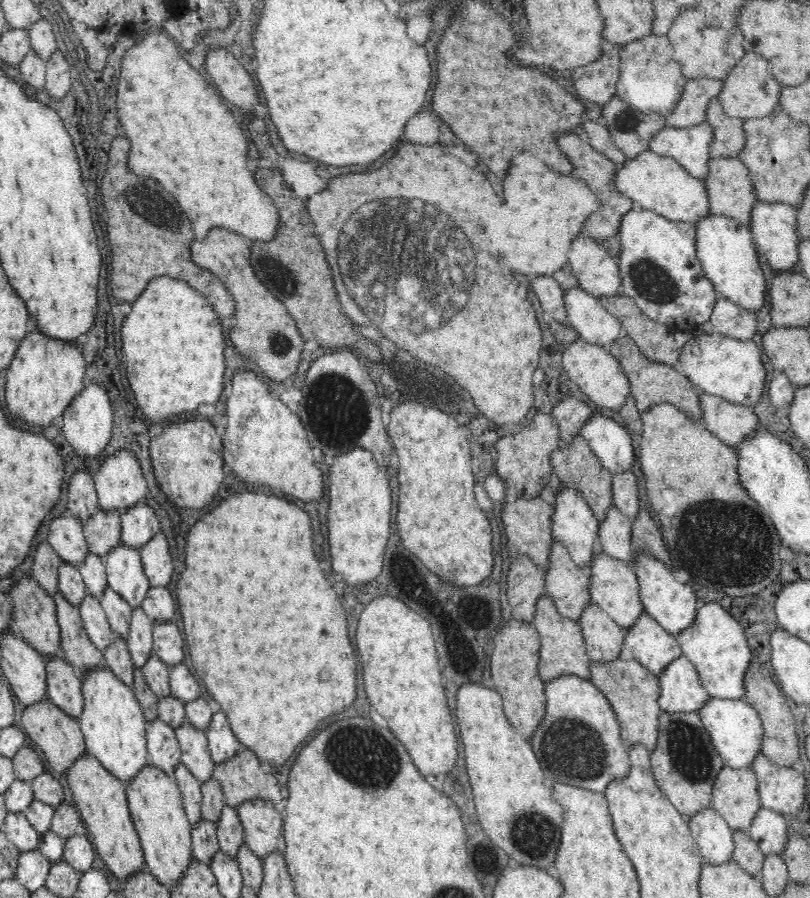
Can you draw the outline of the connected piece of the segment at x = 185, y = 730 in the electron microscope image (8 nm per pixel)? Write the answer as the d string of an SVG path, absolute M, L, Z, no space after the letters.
M188 720L175 730L181 748L181 762L202 783L213 776L214 762L207 747L207 736L204 731L189 726Z

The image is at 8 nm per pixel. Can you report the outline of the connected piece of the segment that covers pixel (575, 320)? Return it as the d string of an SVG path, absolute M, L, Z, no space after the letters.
M582 288L563 290L562 299L567 316L568 325L574 328L579 338L601 347L611 347L622 335L623 325L619 317L603 307L597 297L588 294Z

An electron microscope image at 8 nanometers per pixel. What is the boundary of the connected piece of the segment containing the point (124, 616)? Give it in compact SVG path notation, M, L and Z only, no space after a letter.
M109 586L98 602L101 603L108 617L108 622L110 623L110 627L112 627L114 637L128 642L132 606Z

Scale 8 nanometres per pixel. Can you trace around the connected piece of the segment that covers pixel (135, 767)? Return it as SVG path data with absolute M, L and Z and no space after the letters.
M102 663L94 672L80 677L84 706L78 718L85 738L87 754L109 774L128 784L147 766L147 720L132 687L122 683L108 665Z

